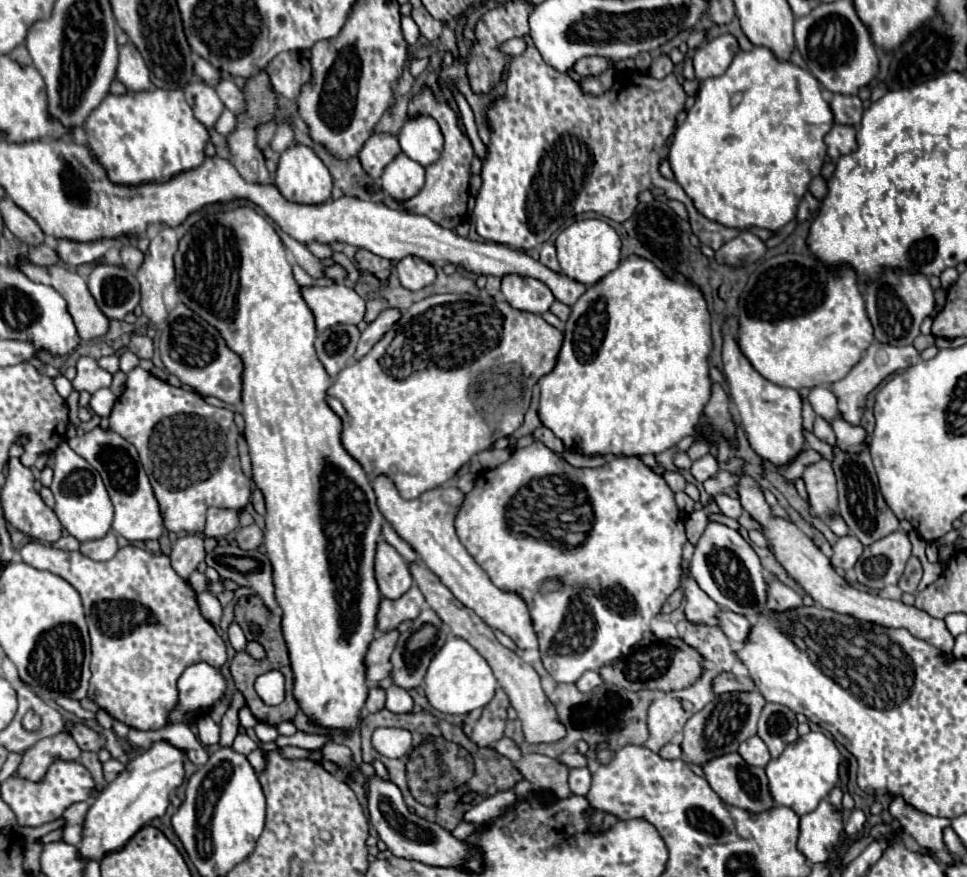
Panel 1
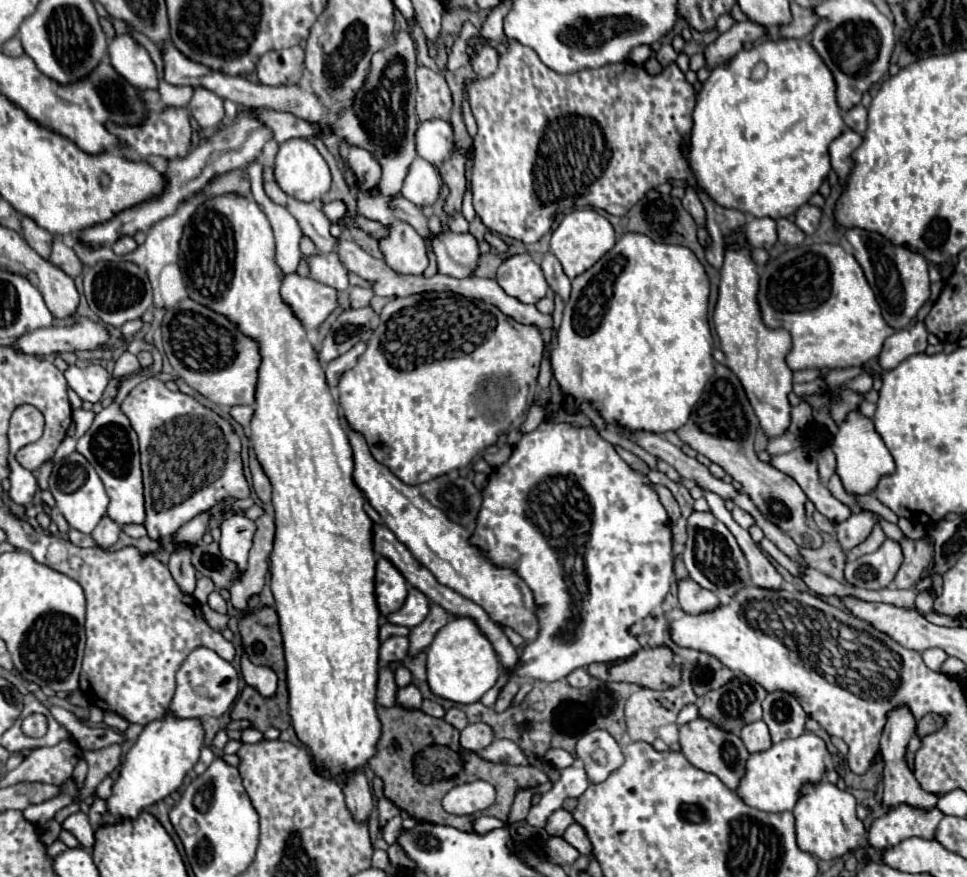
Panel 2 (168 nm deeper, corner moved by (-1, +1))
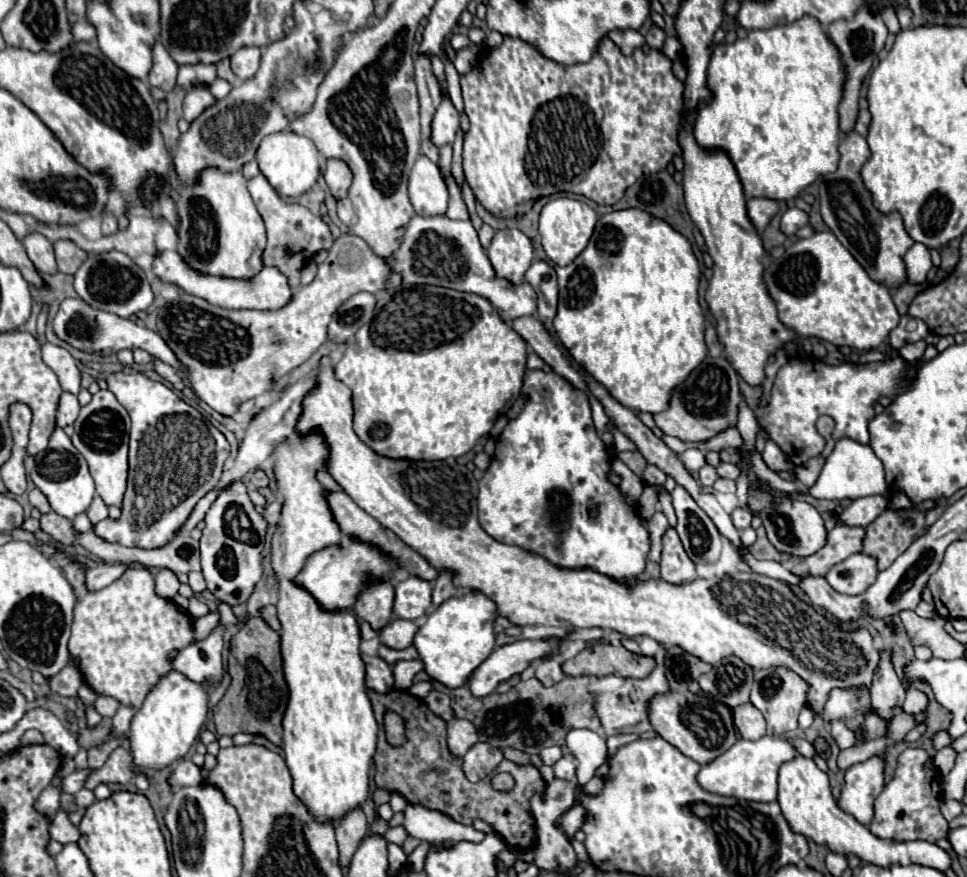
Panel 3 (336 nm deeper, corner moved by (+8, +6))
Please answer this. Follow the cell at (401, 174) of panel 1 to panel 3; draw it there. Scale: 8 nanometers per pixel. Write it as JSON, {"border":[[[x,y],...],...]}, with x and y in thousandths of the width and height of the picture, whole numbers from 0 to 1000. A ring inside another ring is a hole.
{"border":[[[432,179],[422,213],[424,231],[432,245],[459,245],[463,236],[463,216],[453,190],[443,179]]]}

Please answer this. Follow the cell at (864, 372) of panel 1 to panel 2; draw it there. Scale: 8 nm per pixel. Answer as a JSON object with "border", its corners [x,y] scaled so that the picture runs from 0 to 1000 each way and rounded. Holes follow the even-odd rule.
{"border":[[[948,367],[942,376],[932,376],[921,381],[907,408],[913,422],[923,422],[930,413],[938,410],[944,404],[952,404],[959,397],[959,376],[954,367]]]}

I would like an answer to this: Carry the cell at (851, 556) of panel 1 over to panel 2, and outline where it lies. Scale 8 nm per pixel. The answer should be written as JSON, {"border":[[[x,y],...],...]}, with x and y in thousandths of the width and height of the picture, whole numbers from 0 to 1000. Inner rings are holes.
{"border":[[[892,582],[888,586],[880,586],[874,595],[870,595],[866,600],[866,618],[870,620],[870,627],[876,632],[878,627],[882,627],[890,618],[895,618],[897,611],[901,609],[901,600],[907,593],[909,593],[907,586]]]}

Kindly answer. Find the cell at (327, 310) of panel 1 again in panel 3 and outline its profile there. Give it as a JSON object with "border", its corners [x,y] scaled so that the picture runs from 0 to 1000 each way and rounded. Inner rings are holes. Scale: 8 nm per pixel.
{"border":[[[165,286],[159,291],[157,311],[170,320],[178,323],[184,330],[188,330],[194,336],[209,339],[219,348],[225,348],[230,352],[290,352],[300,343],[302,330],[296,325],[296,316],[287,311],[287,307],[273,304],[269,311],[265,311],[259,318],[236,318],[236,316],[223,316],[223,314],[211,314],[196,302],[182,288],[182,286]]]}

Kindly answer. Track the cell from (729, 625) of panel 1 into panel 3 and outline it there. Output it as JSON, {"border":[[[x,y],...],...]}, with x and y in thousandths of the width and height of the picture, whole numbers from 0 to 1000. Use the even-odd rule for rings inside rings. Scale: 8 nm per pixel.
{"border":[[[695,601],[689,608],[685,637],[683,637],[683,653],[685,653],[685,660],[693,662],[693,665],[705,665],[705,662],[720,660],[718,642],[711,635],[711,631],[707,628],[705,617]]]}

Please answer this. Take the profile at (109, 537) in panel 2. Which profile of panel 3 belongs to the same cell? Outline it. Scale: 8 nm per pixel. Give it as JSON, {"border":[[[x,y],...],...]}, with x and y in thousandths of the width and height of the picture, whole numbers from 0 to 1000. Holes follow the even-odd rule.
{"border":[[[99,564],[99,567],[95,569],[95,574],[93,574],[93,578],[91,578],[89,585],[91,585],[91,590],[93,590],[95,596],[101,596],[101,594],[105,594],[105,592],[112,590],[112,578],[110,578],[110,574],[105,571],[105,567]]]}

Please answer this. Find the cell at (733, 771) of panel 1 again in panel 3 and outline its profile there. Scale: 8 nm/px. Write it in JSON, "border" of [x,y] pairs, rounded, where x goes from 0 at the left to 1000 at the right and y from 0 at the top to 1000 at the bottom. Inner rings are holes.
{"border":[[[709,786],[676,792],[670,799],[670,822],[683,840],[693,845],[697,852],[701,852],[707,861],[724,872],[747,861],[761,847],[761,831],[755,806],[730,790],[716,790]]]}

